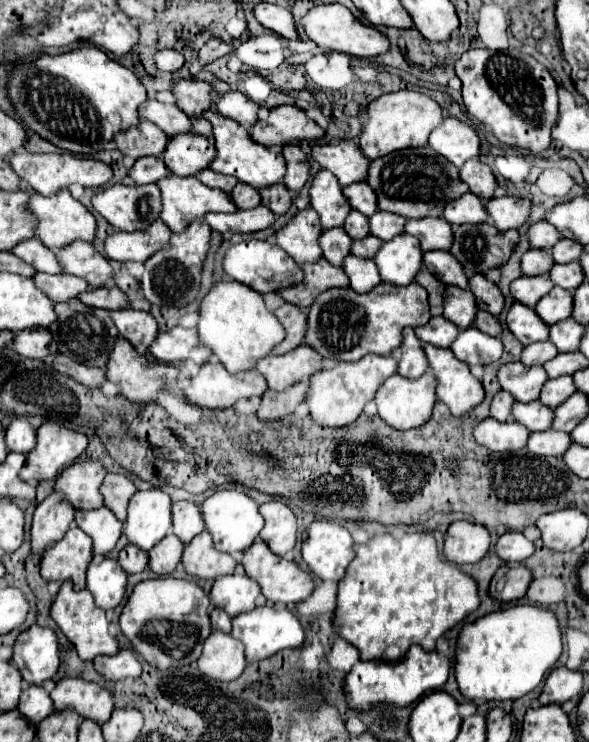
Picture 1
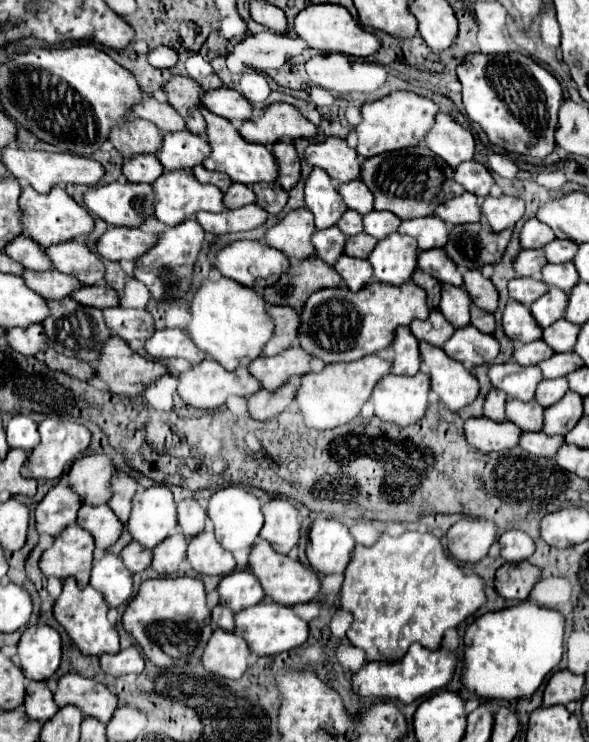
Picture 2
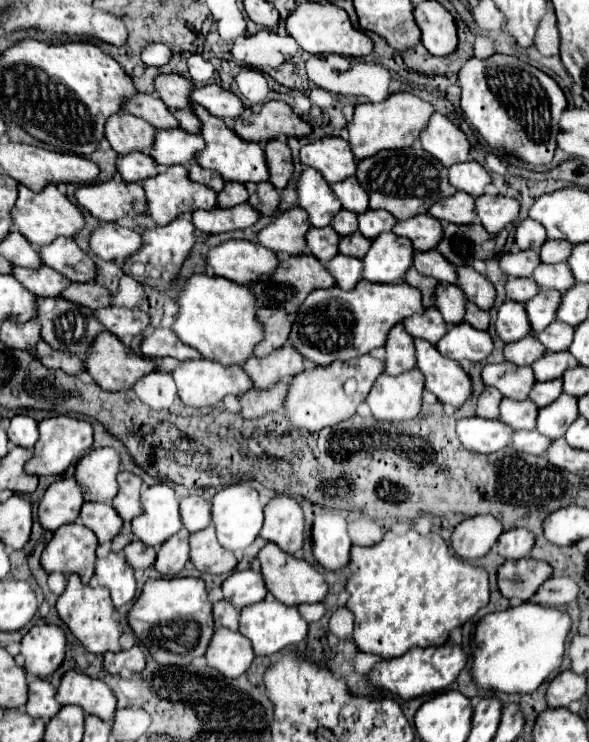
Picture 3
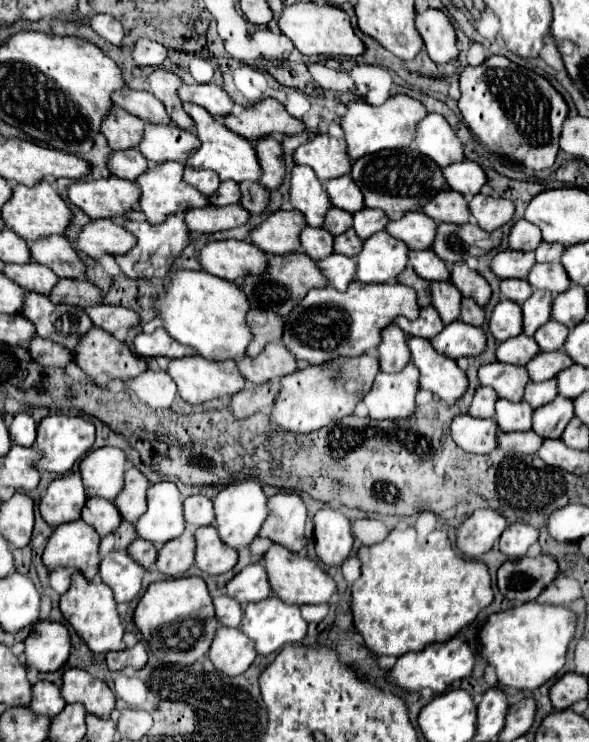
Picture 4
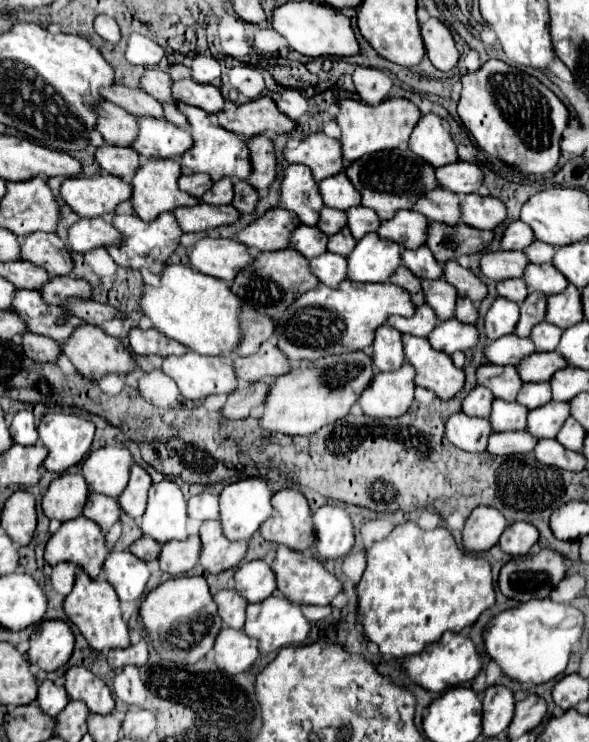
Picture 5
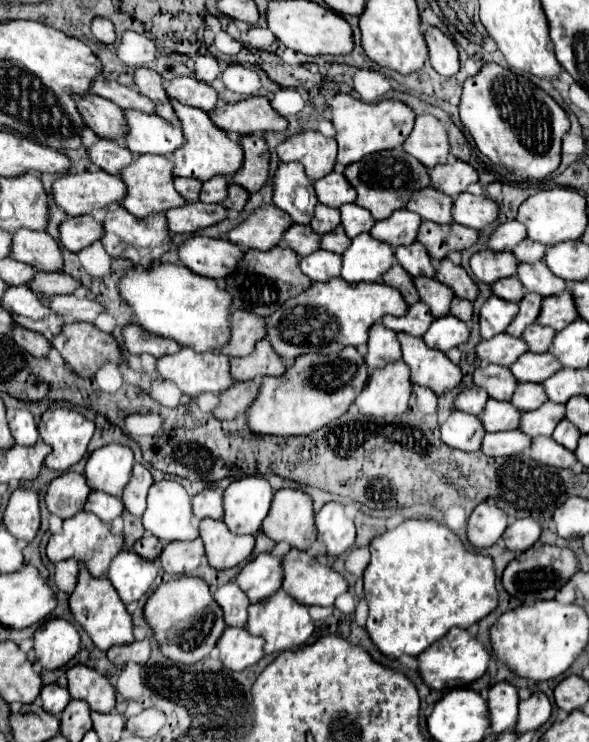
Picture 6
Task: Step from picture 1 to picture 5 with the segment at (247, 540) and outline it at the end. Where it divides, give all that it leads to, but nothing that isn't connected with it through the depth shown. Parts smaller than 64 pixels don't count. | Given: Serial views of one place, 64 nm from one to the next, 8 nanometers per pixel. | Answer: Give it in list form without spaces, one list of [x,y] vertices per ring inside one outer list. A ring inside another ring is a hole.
[[[246,478],[228,484],[220,492],[220,524],[230,542],[250,540],[252,534],[272,516],[270,490],[266,480]]]

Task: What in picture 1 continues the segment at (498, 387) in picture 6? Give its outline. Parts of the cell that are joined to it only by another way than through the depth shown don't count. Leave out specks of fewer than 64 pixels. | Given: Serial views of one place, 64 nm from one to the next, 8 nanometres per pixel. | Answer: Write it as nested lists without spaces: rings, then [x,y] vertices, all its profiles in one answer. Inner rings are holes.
[[[512,362],[498,370],[498,380],[502,390],[510,392],[518,402],[532,402],[538,400],[548,374],[542,366],[524,366],[522,362]]]

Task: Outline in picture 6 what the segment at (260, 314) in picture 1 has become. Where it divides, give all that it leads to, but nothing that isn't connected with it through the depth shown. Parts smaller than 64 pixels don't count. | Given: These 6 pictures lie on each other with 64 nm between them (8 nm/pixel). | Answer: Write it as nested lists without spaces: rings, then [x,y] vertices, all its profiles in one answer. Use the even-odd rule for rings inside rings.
[[[160,264],[146,272],[126,270],[118,288],[134,310],[134,318],[152,334],[172,338],[180,346],[192,346],[196,352],[220,350],[230,340],[232,296],[218,280],[204,278],[184,264]]]

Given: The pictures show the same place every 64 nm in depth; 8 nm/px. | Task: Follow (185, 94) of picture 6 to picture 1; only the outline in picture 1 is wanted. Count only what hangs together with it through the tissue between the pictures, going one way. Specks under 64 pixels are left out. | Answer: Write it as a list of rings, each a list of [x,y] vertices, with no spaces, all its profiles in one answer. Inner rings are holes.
[[[228,92],[224,96],[218,96],[218,100],[214,104],[214,110],[244,124],[246,128],[256,124],[258,108],[260,106],[256,102],[252,102],[250,98],[246,98],[242,92]]]

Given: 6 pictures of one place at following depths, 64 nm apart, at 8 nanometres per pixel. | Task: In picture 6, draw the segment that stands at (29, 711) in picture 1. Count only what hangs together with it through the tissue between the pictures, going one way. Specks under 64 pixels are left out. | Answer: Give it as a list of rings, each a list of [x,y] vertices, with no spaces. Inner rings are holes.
[[[46,684],[46,686],[42,686],[40,700],[42,700],[42,708],[46,712],[50,712],[52,716],[58,716],[68,706],[70,694],[68,694],[68,688],[64,688],[64,686]]]

